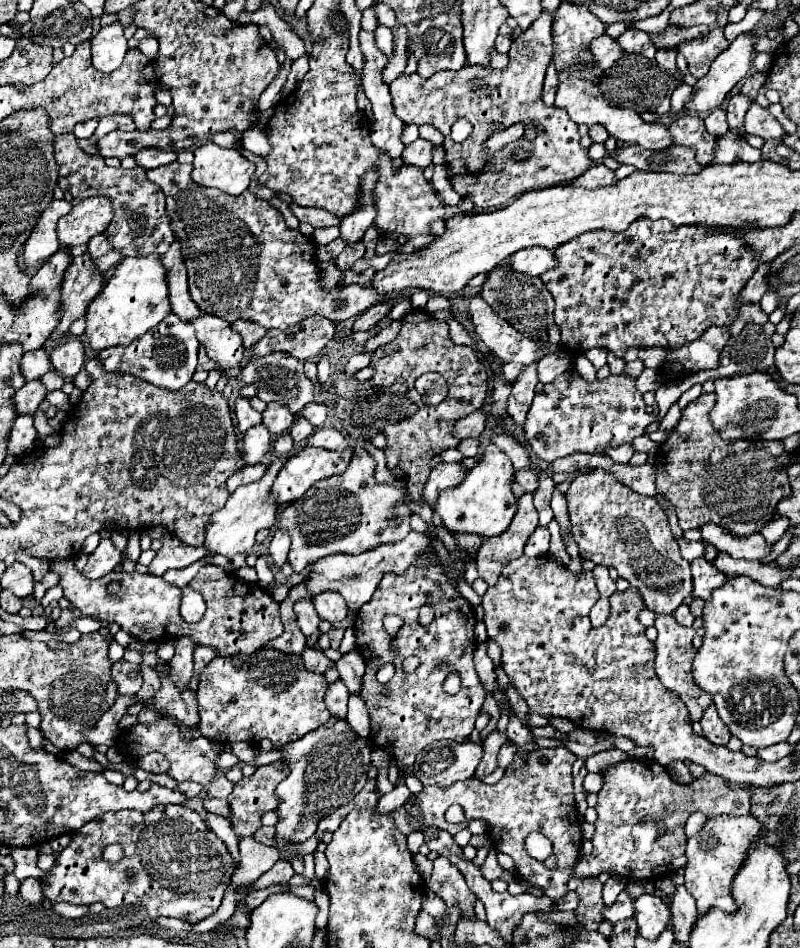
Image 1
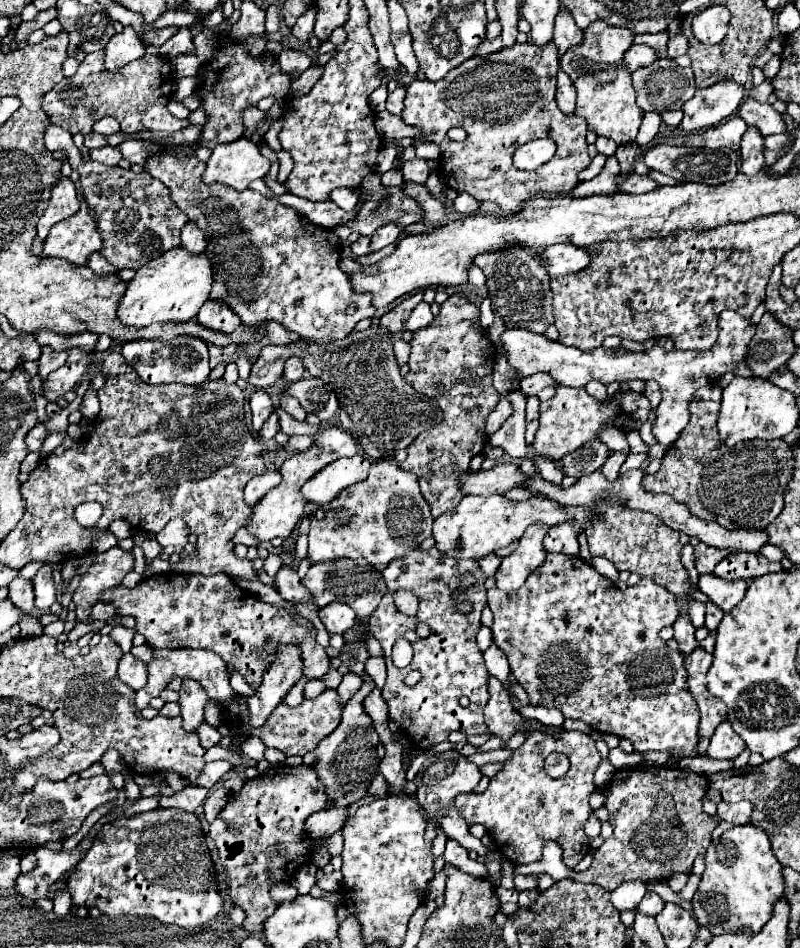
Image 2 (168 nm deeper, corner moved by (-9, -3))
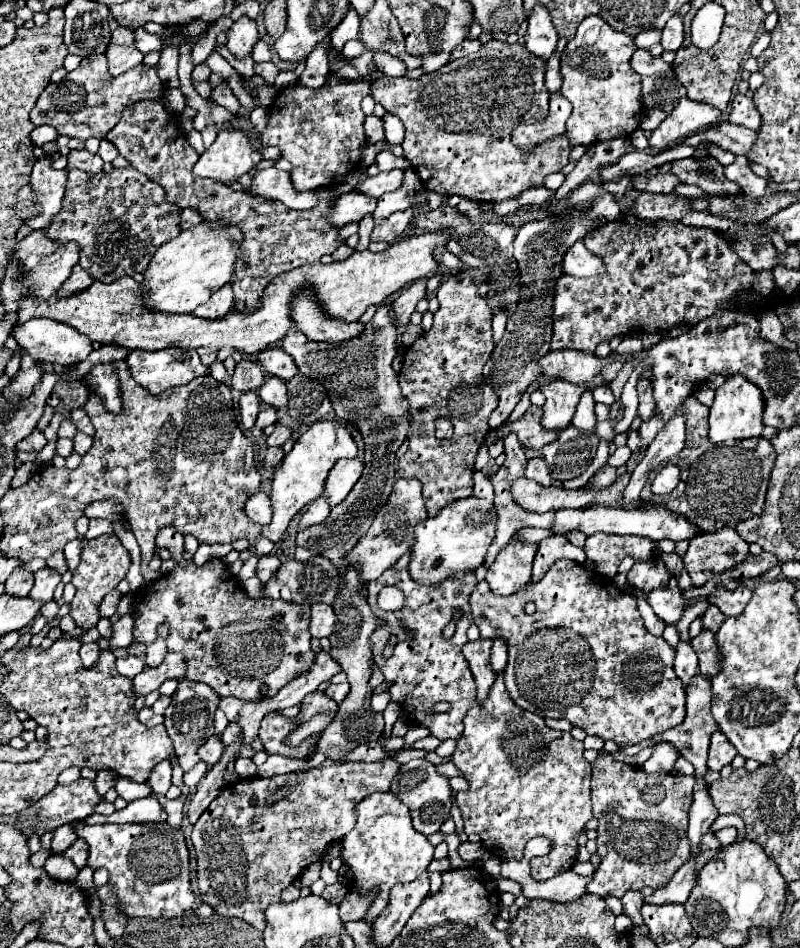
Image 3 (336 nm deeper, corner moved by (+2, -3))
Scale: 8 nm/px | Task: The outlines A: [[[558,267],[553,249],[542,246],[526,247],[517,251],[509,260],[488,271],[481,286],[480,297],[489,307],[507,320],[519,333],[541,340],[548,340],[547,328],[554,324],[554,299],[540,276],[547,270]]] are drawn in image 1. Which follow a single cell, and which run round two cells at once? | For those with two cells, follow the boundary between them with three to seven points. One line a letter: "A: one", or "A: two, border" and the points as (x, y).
A: two, border (509, 260), (508, 264), (514, 270), (533, 277), (535, 275), (539, 276)

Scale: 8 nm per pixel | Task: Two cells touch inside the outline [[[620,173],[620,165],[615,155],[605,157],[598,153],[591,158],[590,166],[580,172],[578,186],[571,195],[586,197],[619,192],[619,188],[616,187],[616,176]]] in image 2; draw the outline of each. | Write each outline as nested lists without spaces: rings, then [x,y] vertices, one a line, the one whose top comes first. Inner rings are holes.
[[[596,154],[594,158],[591,158],[590,166],[582,170],[579,175],[579,181],[587,181],[595,176],[598,176],[600,172],[602,172],[604,165],[606,165],[607,157],[603,156],[603,154]]]
[[[609,156],[602,172],[590,180],[579,181],[571,195],[586,197],[594,194],[610,195],[619,192],[619,188],[616,187],[616,176],[619,176],[620,173],[621,169],[616,156]]]

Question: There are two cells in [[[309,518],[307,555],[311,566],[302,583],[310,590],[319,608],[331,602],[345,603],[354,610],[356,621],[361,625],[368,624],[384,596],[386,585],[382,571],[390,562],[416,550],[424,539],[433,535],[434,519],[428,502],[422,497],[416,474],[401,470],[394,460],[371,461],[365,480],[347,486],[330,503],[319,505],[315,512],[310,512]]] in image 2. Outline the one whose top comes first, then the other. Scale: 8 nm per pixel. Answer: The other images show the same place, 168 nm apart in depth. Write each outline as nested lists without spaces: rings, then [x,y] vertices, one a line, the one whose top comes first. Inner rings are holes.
[[[375,460],[371,461],[371,466],[369,469],[369,474],[365,480],[361,480],[361,482],[356,482],[356,484],[352,484],[347,486],[344,490],[339,492],[337,496],[330,502],[324,503],[324,505],[319,505],[318,509],[315,512],[309,513],[310,518],[310,529],[307,533],[308,535],[308,560],[311,565],[315,565],[318,563],[333,563],[336,560],[340,560],[341,558],[364,558],[367,560],[371,566],[376,567],[376,570],[385,570],[385,568],[390,564],[390,562],[395,559],[400,559],[411,551],[419,548],[420,544],[424,542],[424,539],[428,538],[428,536],[433,535],[433,523],[434,519],[431,516],[428,502],[424,500],[422,497],[422,493],[420,491],[419,483],[417,482],[416,474],[401,470],[399,465],[395,463],[395,461],[391,460]]]
[[[341,558],[333,563],[311,565],[309,569],[302,578],[302,583],[310,590],[319,608],[324,608],[331,602],[342,602],[354,610],[359,624],[368,624],[372,612],[380,605],[386,589],[381,570],[376,570],[376,567],[371,566],[364,558]]]

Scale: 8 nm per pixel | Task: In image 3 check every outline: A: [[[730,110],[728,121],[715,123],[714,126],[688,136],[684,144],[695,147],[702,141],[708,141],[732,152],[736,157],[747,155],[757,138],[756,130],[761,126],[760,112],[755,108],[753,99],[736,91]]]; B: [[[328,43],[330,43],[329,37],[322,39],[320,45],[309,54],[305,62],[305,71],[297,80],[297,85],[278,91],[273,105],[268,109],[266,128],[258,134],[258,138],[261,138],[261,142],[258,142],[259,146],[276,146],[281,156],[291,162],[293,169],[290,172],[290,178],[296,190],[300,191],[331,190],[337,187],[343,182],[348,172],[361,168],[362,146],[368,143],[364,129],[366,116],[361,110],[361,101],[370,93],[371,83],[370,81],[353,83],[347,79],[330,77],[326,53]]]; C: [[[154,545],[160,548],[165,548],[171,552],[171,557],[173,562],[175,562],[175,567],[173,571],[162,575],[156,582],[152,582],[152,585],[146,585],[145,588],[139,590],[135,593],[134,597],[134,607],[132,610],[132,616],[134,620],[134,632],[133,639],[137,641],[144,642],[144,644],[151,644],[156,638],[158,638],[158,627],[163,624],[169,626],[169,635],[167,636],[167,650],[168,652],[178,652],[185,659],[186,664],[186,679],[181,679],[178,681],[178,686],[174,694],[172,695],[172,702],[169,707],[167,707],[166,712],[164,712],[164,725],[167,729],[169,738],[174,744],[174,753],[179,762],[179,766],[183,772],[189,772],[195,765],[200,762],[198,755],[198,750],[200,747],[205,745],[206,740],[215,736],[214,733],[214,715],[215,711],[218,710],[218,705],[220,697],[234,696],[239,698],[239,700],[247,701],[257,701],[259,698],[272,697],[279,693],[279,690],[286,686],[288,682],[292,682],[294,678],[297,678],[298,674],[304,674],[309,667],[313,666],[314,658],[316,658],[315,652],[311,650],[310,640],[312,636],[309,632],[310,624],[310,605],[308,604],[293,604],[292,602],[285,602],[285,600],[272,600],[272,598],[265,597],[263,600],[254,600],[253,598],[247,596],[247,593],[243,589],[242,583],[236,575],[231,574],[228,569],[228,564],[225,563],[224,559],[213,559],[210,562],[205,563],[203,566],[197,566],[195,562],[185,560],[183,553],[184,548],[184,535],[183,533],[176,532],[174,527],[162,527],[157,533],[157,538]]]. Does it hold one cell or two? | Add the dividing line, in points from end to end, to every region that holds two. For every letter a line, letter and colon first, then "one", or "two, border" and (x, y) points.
A: two, border (727, 121), (744, 125), (755, 131)
B: two, border (329, 76), (320, 87), (314, 89), (297, 84)
C: two, border (186, 679), (203, 682), (219, 697)

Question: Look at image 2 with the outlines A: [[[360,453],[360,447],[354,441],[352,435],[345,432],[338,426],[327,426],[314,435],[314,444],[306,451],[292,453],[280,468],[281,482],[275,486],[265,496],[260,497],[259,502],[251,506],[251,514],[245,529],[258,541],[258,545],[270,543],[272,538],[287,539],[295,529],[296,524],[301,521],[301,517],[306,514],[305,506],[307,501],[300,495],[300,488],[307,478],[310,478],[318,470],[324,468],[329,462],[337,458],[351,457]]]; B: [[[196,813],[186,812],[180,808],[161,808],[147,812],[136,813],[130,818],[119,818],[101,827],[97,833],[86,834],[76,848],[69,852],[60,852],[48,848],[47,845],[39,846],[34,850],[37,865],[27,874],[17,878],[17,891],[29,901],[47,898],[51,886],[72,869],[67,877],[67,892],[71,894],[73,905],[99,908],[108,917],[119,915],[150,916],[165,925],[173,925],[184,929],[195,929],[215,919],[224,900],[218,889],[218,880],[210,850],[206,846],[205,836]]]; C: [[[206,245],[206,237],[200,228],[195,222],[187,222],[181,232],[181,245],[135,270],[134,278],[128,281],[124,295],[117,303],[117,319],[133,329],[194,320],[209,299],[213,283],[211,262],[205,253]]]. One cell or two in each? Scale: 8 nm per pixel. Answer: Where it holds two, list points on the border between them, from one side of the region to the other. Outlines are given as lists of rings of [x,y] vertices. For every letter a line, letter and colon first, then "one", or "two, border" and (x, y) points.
A: one
B: two, border (94, 834), (94, 841), (91, 847), (72, 869)
C: two, border (181, 244), (190, 253), (204, 253)

